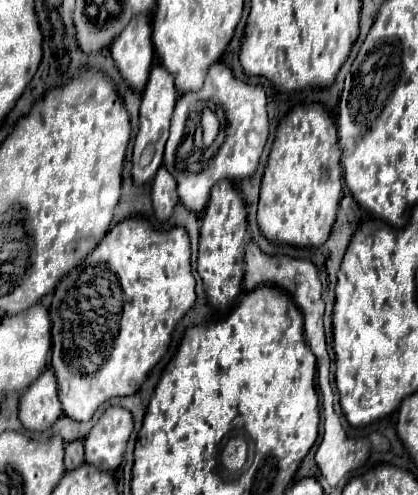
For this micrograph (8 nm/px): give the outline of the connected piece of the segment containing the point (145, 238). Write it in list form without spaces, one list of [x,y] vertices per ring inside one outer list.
[[[131,216],[111,228],[99,246],[59,282],[49,308],[53,322],[51,368],[57,376],[63,412],[77,422],[87,422],[109,398],[135,394],[151,368],[167,352],[175,324],[187,314],[193,302],[195,278],[191,274],[189,234],[183,226],[161,232],[143,216]]]

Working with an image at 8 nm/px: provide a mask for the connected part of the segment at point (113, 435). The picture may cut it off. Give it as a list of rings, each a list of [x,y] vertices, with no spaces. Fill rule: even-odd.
[[[109,406],[85,438],[85,462],[113,472],[123,460],[131,430],[131,412],[121,406]]]

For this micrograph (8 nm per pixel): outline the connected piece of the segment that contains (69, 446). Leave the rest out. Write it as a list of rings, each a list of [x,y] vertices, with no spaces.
[[[73,440],[65,444],[65,466],[67,470],[73,470],[83,464],[83,442]]]

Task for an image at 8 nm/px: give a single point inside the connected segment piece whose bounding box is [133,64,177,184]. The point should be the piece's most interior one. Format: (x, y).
(159, 96)

